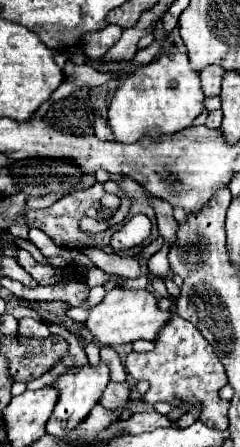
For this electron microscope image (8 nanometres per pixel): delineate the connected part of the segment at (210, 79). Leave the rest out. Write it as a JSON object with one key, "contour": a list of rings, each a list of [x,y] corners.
{"contour":[[[206,67],[206,69],[200,73],[202,89],[204,89],[206,97],[216,97],[216,95],[220,95],[222,77],[224,77],[224,71],[220,71],[220,67]]]}

